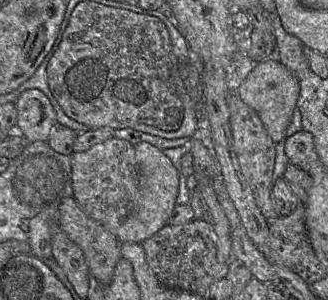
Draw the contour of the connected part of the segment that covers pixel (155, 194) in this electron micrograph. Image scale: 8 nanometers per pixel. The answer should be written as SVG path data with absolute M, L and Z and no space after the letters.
M147 142L134 145L134 150L139 168L139 186L135 206L117 231L122 243L141 243L168 224L179 193L180 172L162 150Z

